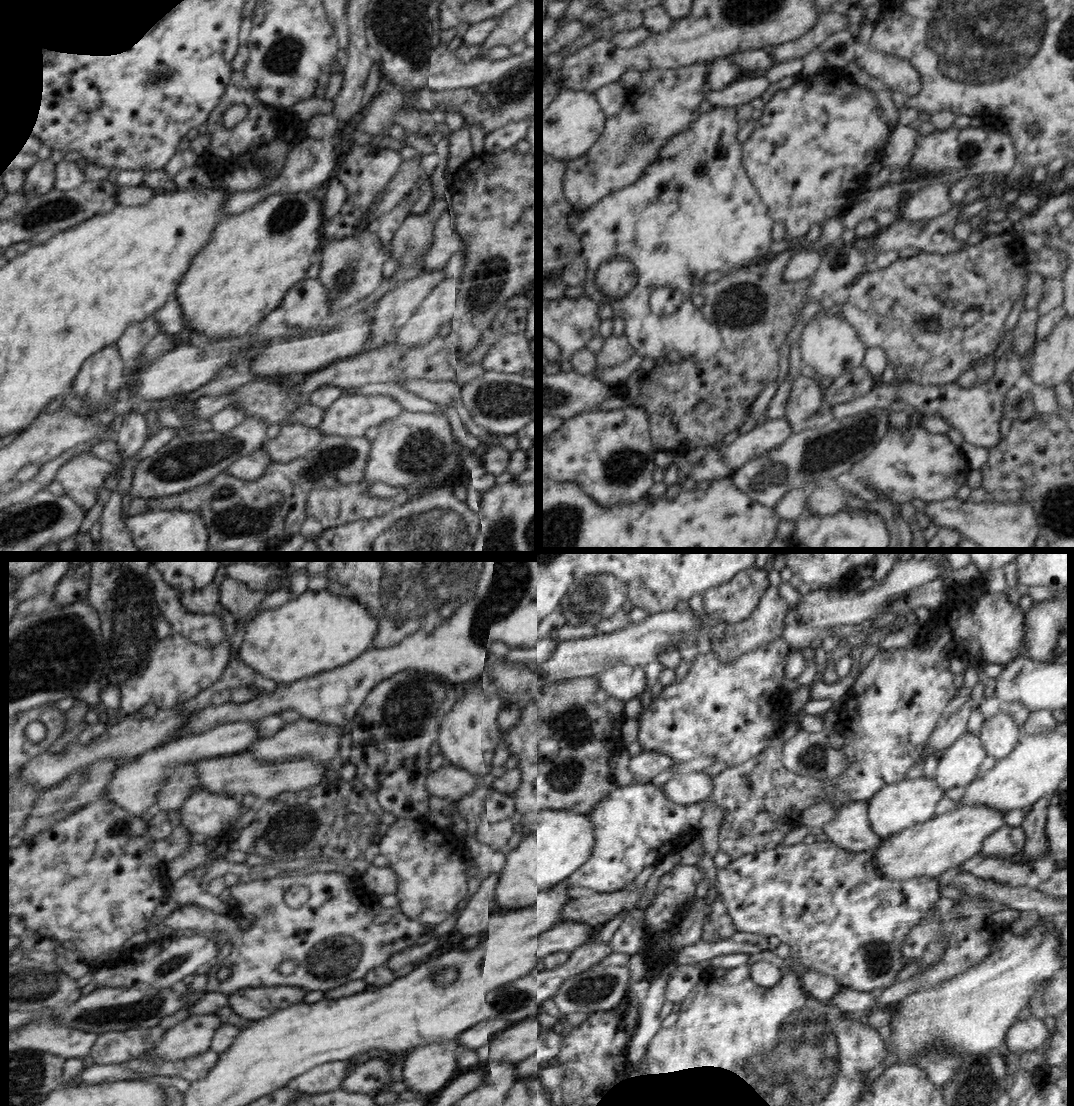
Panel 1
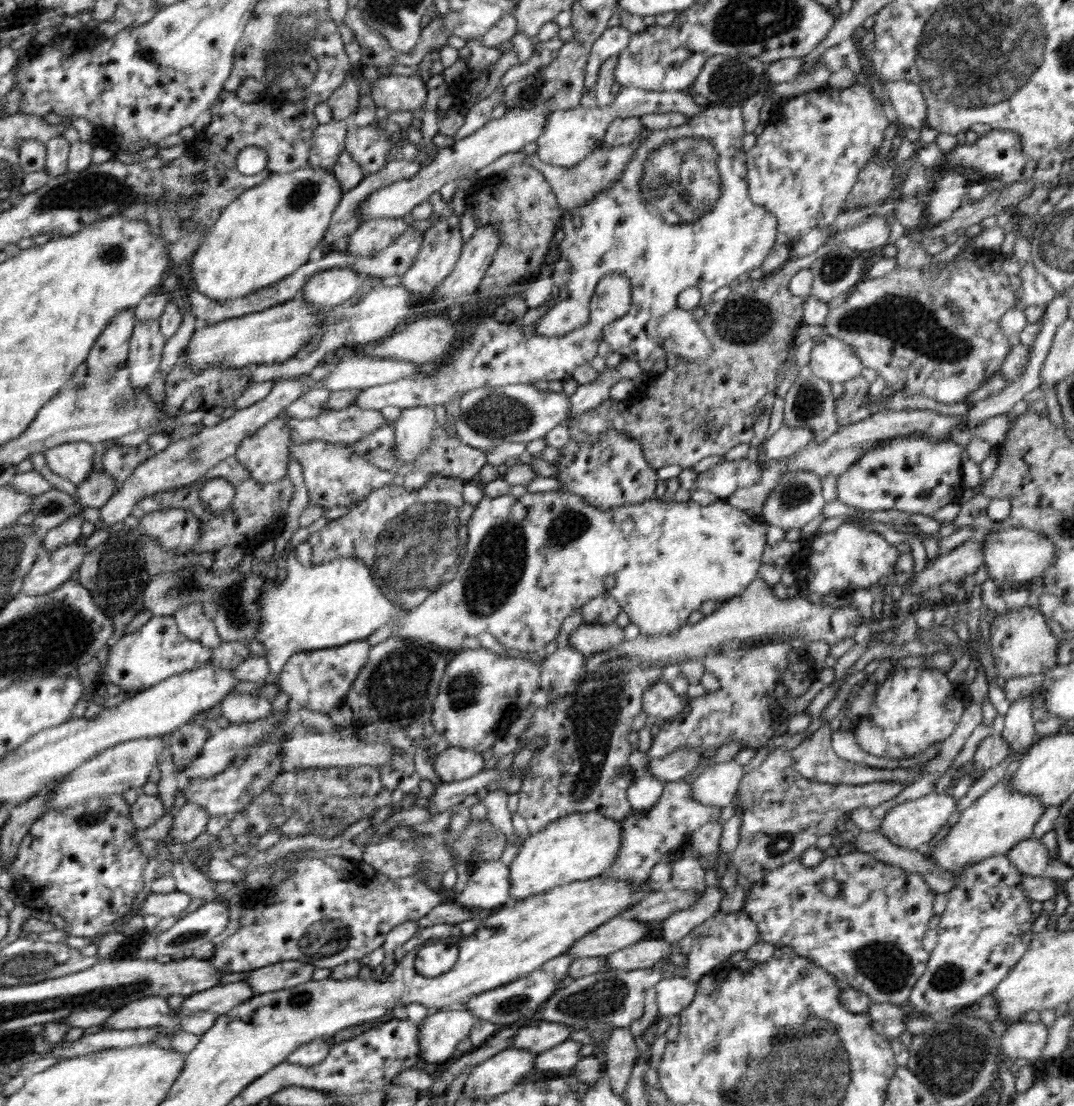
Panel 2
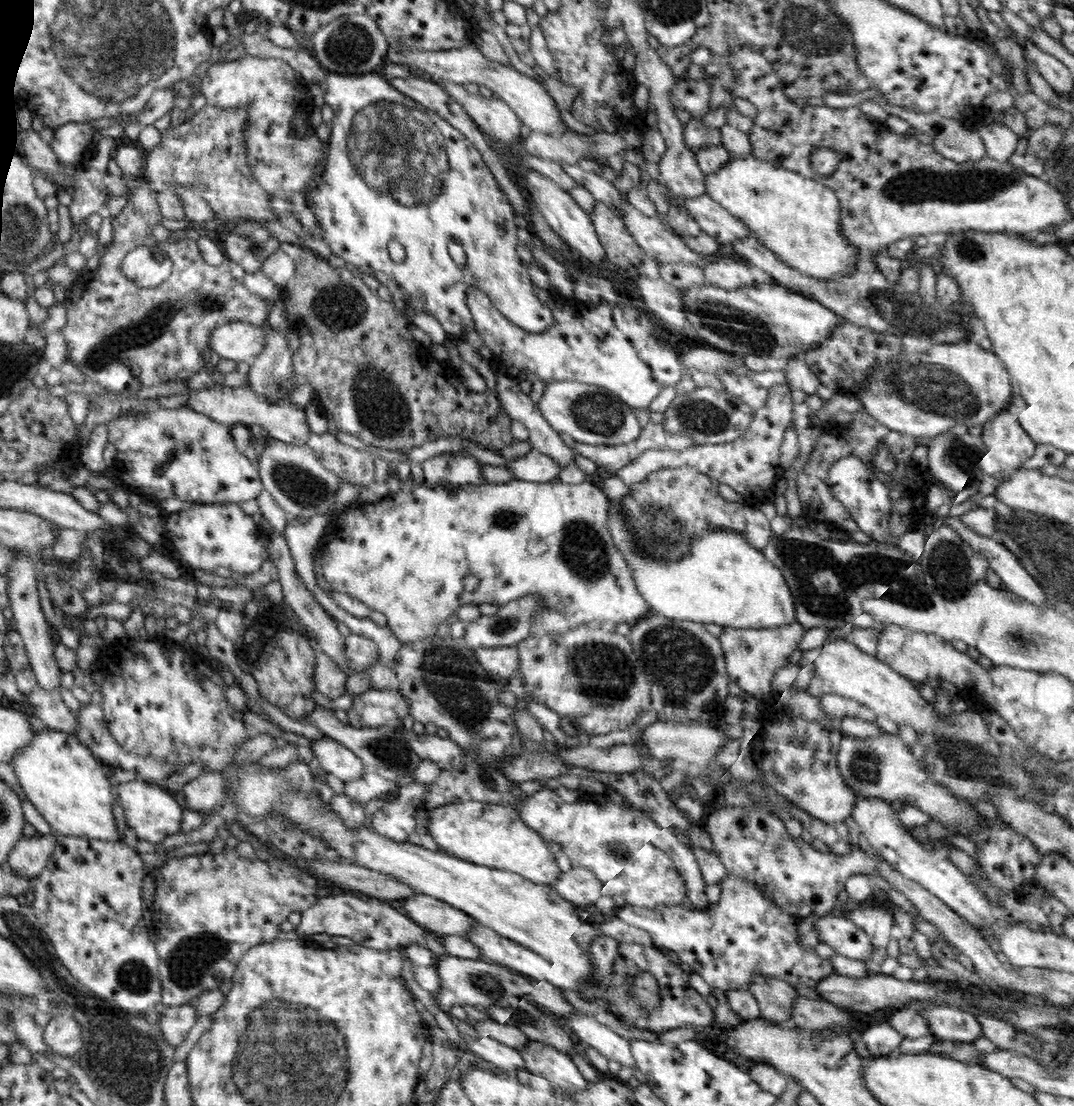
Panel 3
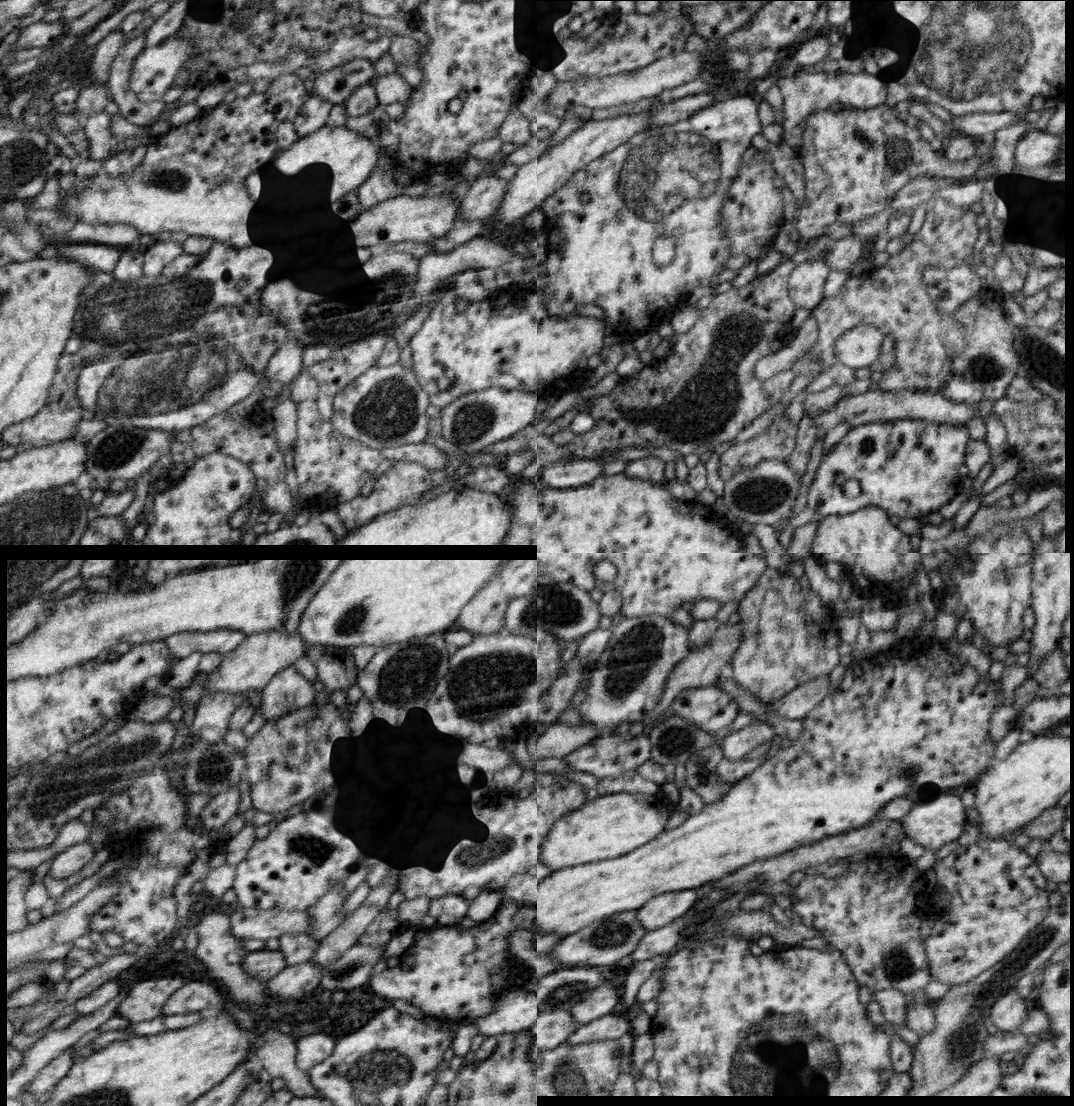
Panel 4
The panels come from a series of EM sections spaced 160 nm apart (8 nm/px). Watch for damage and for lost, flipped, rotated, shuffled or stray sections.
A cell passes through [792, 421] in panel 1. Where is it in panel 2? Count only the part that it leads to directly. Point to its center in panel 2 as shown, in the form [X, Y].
[810, 405]

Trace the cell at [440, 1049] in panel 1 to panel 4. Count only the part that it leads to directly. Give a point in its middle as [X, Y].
[517, 1011]

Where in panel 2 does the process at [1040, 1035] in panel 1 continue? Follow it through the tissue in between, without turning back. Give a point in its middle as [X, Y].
[1024, 1041]

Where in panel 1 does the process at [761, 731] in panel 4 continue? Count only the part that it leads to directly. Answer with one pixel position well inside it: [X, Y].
[687, 789]

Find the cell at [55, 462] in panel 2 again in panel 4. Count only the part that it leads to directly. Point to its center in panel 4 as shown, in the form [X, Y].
[57, 422]

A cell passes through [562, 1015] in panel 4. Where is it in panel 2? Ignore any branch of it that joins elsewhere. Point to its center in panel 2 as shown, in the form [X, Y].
[494, 1077]

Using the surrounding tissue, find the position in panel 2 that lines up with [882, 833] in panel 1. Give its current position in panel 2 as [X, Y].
[890, 844]

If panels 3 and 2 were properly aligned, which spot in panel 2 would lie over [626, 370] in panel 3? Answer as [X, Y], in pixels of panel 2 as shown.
[455, 374]

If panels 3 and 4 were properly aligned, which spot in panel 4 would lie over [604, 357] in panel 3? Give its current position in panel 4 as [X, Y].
[477, 352]

